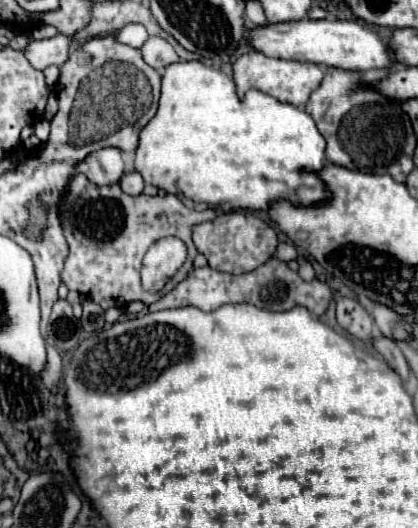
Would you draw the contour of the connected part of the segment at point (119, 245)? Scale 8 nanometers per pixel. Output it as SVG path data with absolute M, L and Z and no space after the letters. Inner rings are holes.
M72 174L70 182L68 182L68 188L66 188L66 194L62 196L60 204L58 204L58 220L60 220L60 226L62 226L62 232L64 232L64 238L68 242L68 258L64 260L64 268L62 268L62 282L66 284L68 290L76 290L84 296L88 296L90 300L94 300L96 304L100 304L104 310L112 308L112 306L120 306L120 308L126 308L130 302L134 300L140 300L144 302L146 306L156 302L164 290L172 290L180 280L184 280L184 276L192 270L192 260L194 256L198 254L194 244L192 244L192 224L200 224L204 220L214 220L216 218L216 212L214 210L192 210L192 208L186 208L182 204L182 200L174 194L166 194L166 196L146 196L146 194L138 194L138 196L130 196L126 192L122 192L122 188L118 184L110 184L110 186L102 186L102 196L98 192L98 198L92 196L90 192L90 180L84 176L84 174ZM164 236L178 236L182 238L182 242L188 246L188 258L184 262L184 266L176 272L176 276L166 284L164 290L160 292L144 292L142 290L142 284L140 284L140 268L142 268L142 258L146 254L146 250L160 238Z

